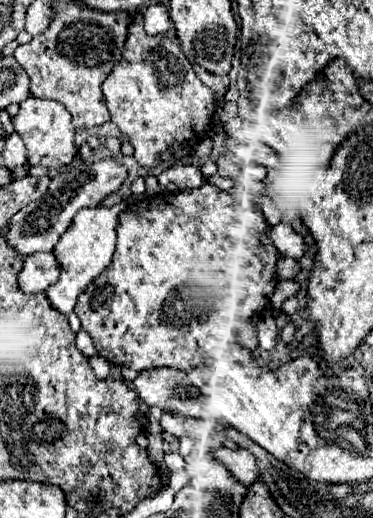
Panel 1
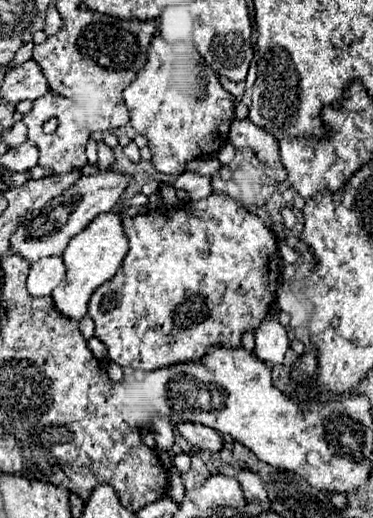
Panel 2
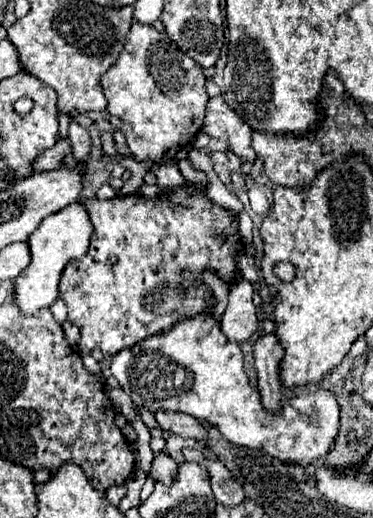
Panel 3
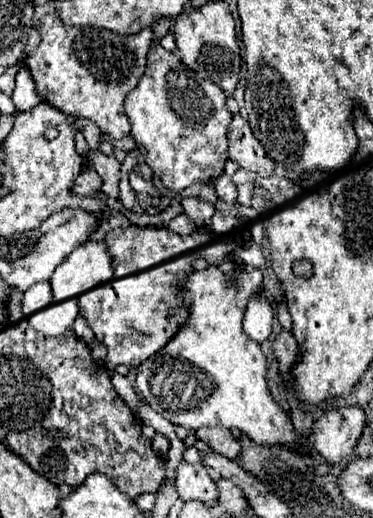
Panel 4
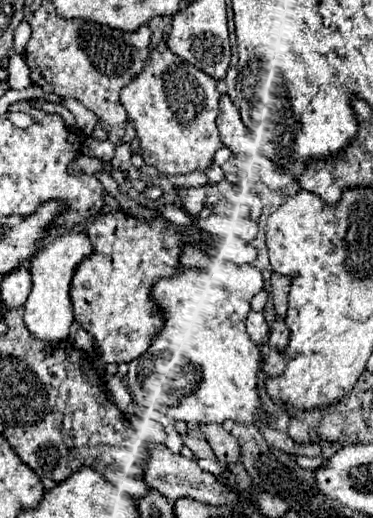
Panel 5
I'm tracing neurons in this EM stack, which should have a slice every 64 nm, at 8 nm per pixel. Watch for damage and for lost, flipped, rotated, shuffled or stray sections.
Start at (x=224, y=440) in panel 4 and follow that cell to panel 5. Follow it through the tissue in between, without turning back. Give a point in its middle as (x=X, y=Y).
(x=227, y=450)

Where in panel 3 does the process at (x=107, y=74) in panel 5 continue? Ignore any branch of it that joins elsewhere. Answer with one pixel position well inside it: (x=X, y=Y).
(x=68, y=43)

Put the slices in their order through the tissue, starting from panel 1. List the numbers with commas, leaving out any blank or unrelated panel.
1, 2, 3, 4, 5

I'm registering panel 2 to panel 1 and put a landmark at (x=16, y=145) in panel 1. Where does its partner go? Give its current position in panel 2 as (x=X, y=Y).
(x=32, y=145)

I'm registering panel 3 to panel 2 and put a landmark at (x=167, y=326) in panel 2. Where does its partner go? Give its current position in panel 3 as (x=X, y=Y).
(x=138, y=309)

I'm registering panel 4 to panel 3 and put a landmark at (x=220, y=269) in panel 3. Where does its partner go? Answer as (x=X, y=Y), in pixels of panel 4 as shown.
(x=237, y=271)

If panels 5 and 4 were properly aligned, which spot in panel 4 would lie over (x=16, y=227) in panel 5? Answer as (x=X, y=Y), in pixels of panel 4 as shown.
(x=28, y=245)

